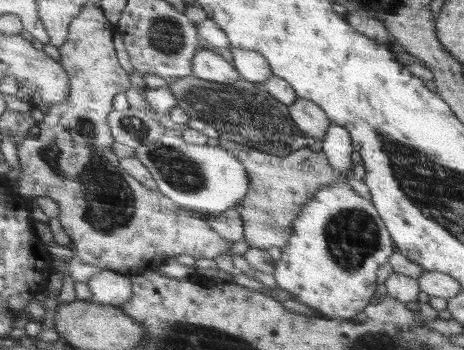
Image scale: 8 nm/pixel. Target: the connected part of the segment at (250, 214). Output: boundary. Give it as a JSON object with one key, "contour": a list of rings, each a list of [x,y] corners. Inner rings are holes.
{"contour":[[[220,138],[219,146],[238,157],[250,177],[251,191],[235,204],[245,225],[245,242],[249,245],[248,248],[267,250],[286,246],[303,206],[309,203],[321,188],[348,180],[347,174],[339,173],[331,167],[325,153],[311,151],[309,146],[295,150],[287,156],[267,154],[243,143],[227,141],[225,138]]]}

